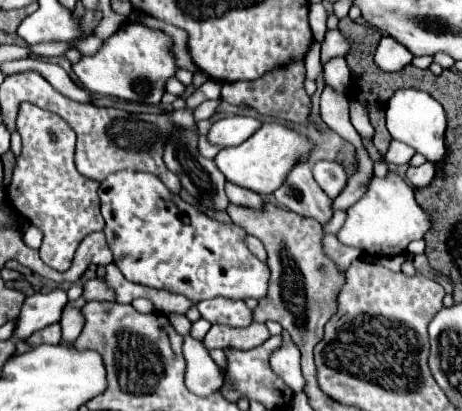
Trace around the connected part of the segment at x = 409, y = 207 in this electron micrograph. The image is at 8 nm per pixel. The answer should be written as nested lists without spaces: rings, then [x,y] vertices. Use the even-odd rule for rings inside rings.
[[[390,173],[386,179],[374,177],[366,195],[348,209],[346,223],[338,231],[338,239],[344,245],[358,247],[364,255],[382,257],[382,255],[402,255],[414,239],[422,239],[430,227],[430,215],[414,199],[414,189],[400,179],[396,173]]]

